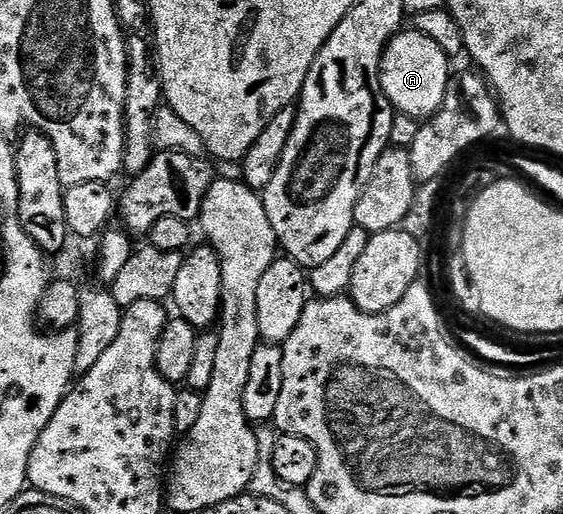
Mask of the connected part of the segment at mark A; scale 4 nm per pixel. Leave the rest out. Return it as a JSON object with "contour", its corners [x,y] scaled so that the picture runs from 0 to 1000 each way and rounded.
{"contour":[[[718,56],[682,89],[682,109],[675,115],[675,163],[709,222],[753,235],[780,216],[792,189],[799,152],[796,123],[799,109],[774,82],[764,80],[764,72],[737,56]]]}

